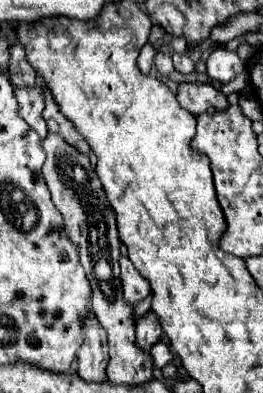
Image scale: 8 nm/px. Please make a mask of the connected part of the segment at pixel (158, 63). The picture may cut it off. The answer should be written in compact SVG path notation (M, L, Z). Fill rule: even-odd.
M157 52L157 56L155 56L155 68L159 70L161 76L169 76L169 74L173 74L175 68L173 68L173 62L171 62L171 54Z

